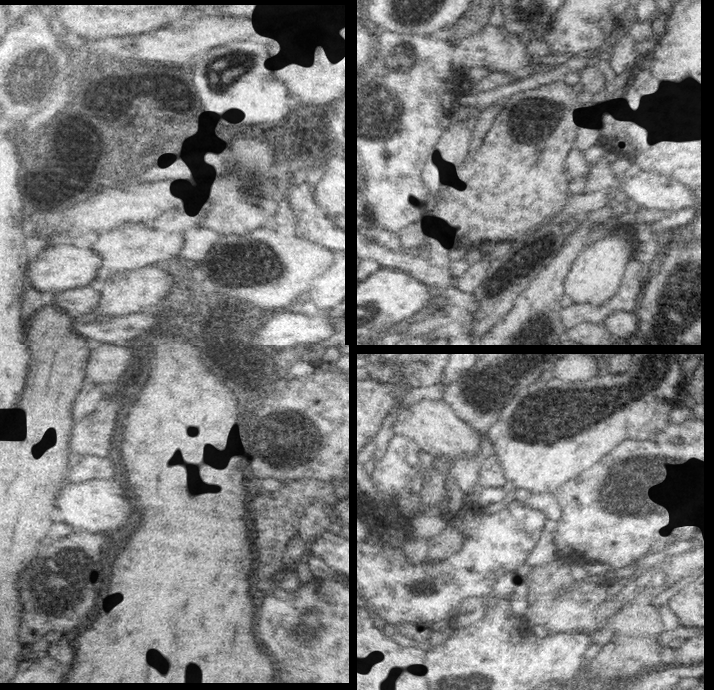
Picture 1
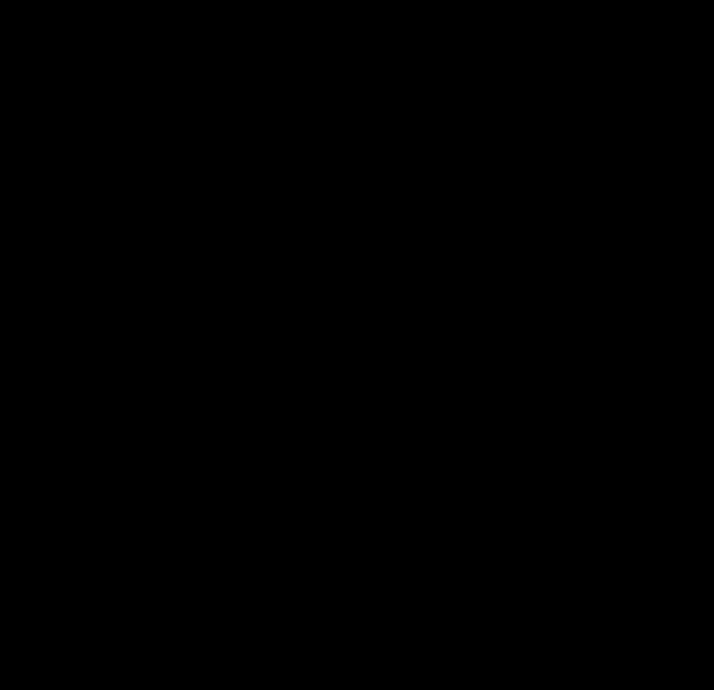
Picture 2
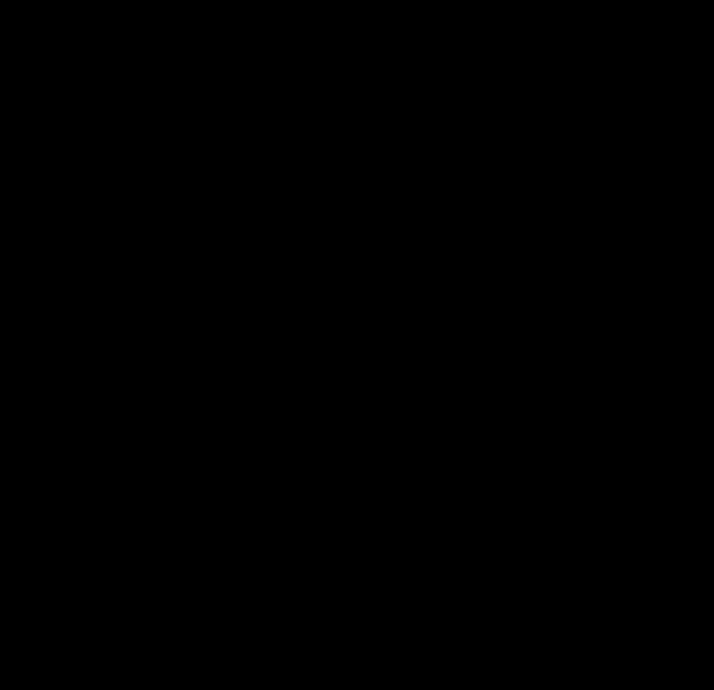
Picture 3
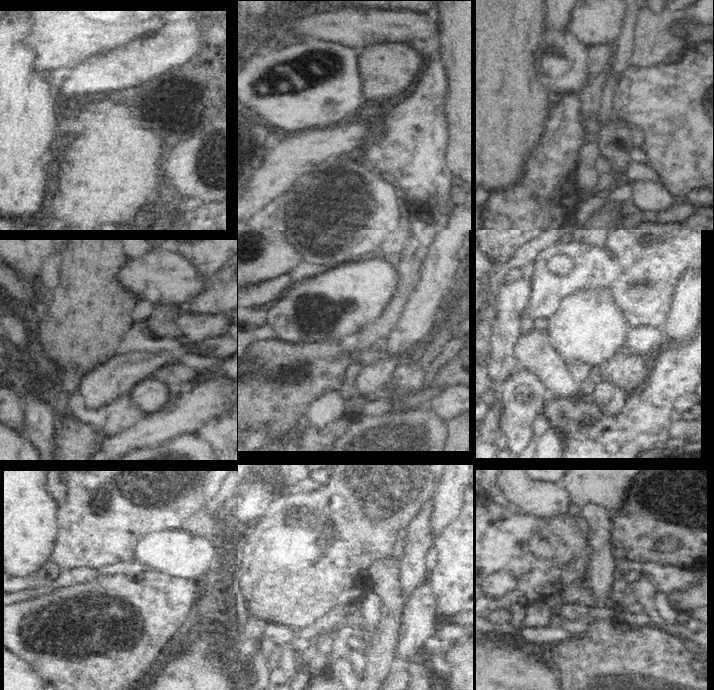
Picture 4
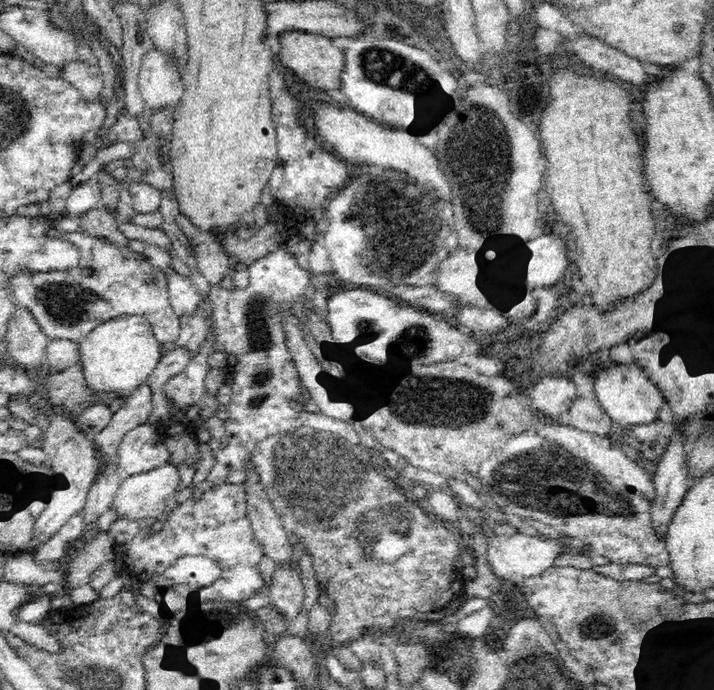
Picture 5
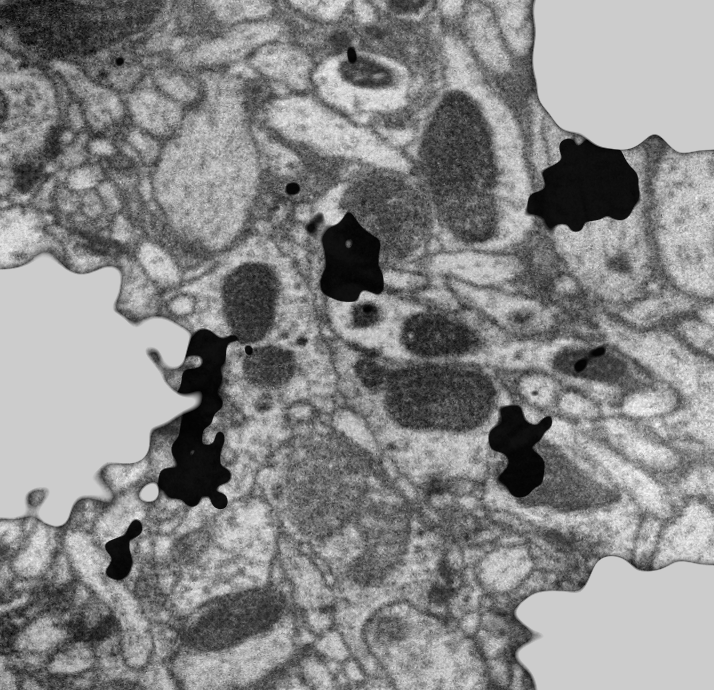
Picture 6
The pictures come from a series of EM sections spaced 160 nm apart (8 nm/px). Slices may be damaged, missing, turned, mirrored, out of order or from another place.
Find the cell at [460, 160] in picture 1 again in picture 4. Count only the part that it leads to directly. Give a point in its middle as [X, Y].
[417, 319]

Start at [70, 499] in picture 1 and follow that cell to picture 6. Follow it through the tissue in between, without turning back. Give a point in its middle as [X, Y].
[504, 569]

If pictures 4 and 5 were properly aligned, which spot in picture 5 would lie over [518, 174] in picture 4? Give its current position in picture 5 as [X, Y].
[206, 182]

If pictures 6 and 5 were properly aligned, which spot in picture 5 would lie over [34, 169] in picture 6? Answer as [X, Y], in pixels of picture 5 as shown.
[50, 179]

